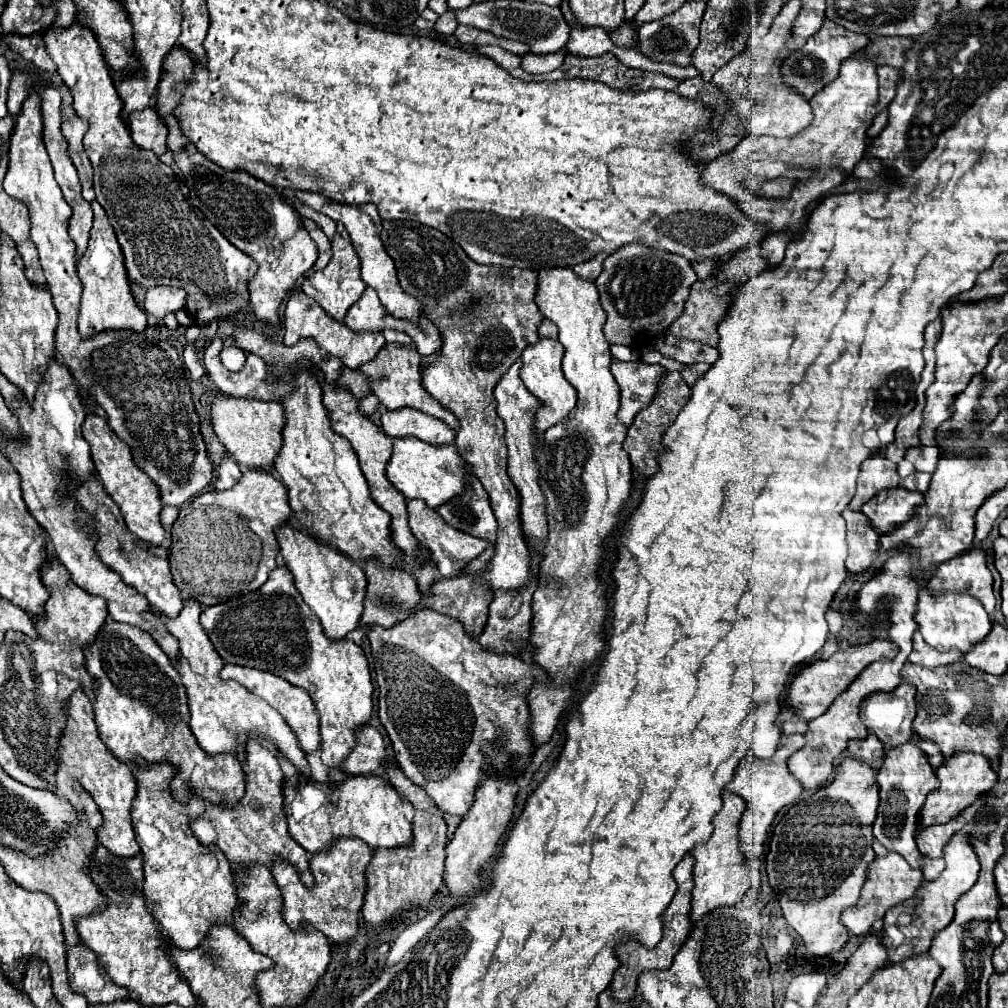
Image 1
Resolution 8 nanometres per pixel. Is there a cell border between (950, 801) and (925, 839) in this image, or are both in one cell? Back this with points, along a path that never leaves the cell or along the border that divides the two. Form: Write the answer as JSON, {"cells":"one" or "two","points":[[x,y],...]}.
{"cells":"two","points":[[922,828],[948,823],[950,820],[958,817],[960,812],[963,812],[966,808],[980,800]]}

